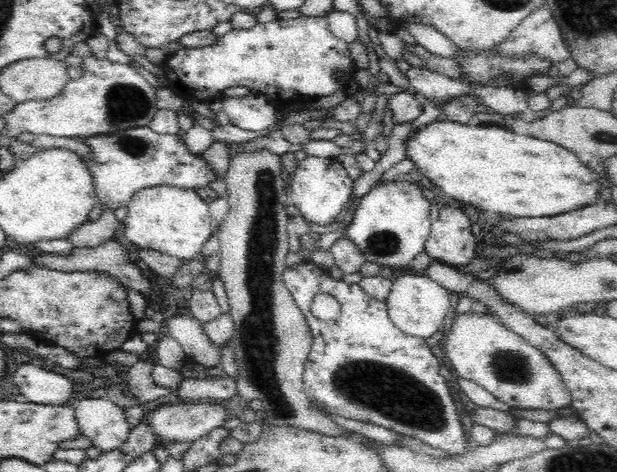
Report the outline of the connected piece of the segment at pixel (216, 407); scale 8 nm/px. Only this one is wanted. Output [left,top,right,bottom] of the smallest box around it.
[143,400,230,443]

